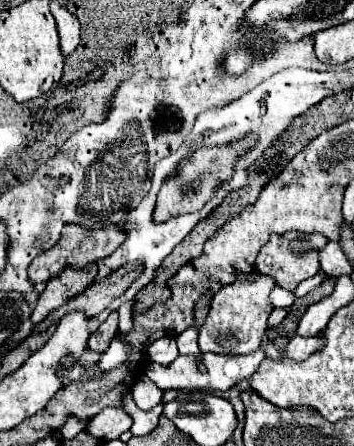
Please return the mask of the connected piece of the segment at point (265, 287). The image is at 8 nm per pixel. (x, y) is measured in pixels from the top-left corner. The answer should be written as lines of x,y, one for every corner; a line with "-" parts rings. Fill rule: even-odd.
260,276
254,282
232,282
222,286
222,290
218,290
212,300
212,308
204,326
200,328
200,350
216,354
250,354
258,350
268,328
268,314
274,310
268,300
272,286
274,280
270,276

